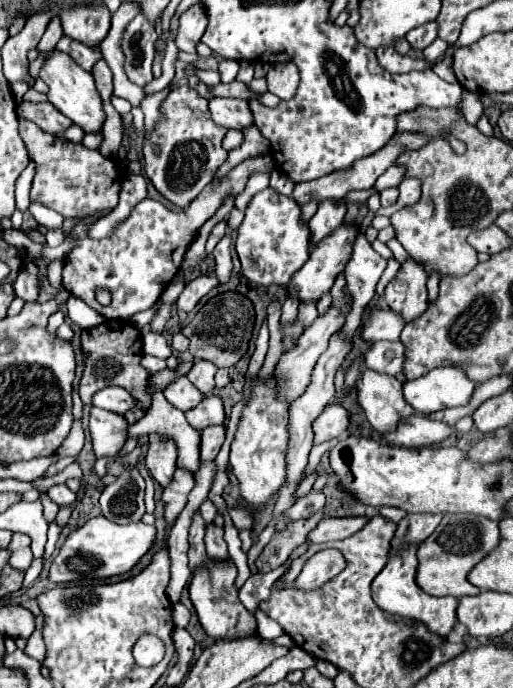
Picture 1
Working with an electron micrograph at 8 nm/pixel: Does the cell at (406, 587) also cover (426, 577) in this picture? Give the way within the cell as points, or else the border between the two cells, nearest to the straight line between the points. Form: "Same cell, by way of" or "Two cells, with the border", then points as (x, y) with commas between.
Two cells, with the border (418, 546), (416, 552), (418, 559), (416, 570), (417, 585), (429, 595), (453, 596), (458, 600)

